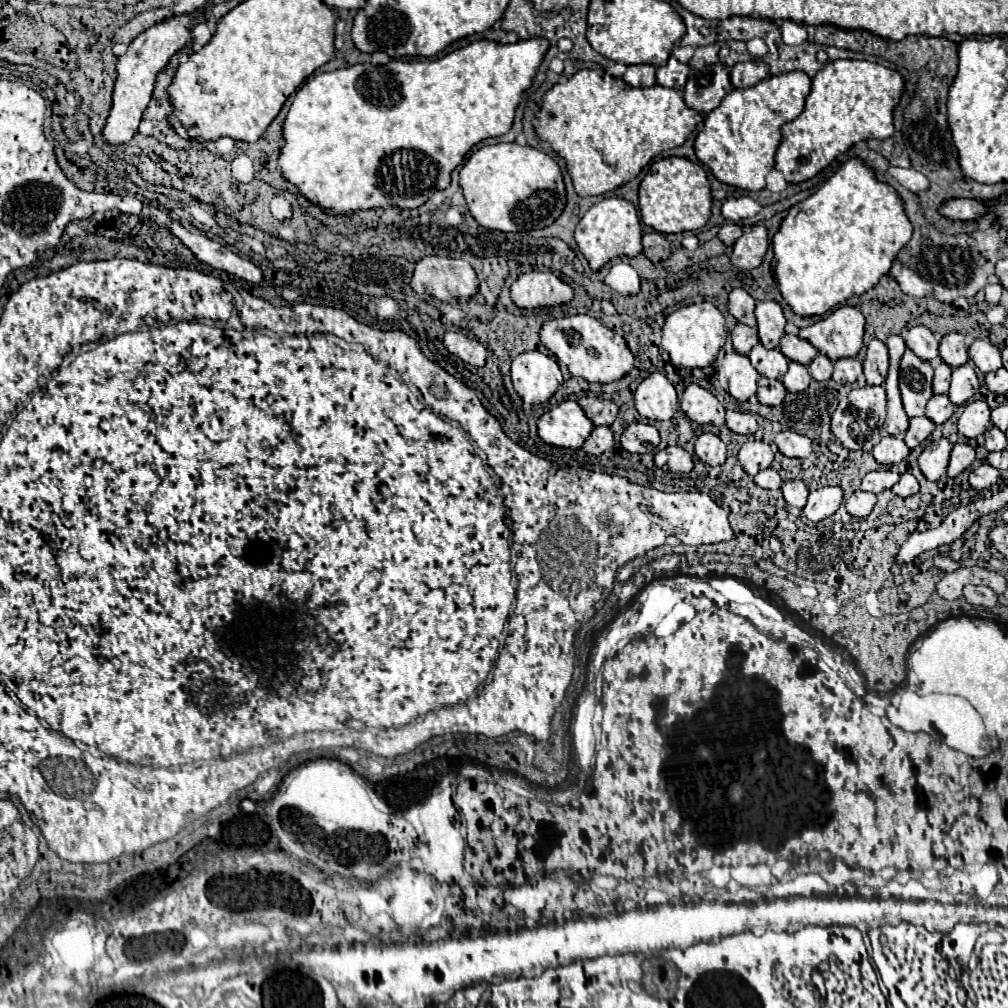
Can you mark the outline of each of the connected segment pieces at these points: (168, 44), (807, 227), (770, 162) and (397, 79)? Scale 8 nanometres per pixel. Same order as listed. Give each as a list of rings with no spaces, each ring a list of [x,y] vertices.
[[[190,14],[174,16],[166,22],[160,22],[152,28],[144,30],[140,36],[136,36],[136,40],[132,40],[128,44],[126,56],[118,58],[118,64],[116,64],[116,82],[114,82],[114,90],[112,90],[112,106],[110,106],[110,114],[106,118],[106,124],[102,128],[102,140],[106,144],[120,146],[120,144],[126,144],[136,134],[142,112],[146,110],[146,106],[152,98],[156,74],[168,64],[168,60],[182,46],[186,46],[194,40],[194,36],[190,32],[190,26],[194,26],[198,22],[206,22],[206,18],[196,20]]]
[[[850,158],[830,180],[820,186],[818,192],[794,204],[782,220],[772,238],[776,286],[786,304],[798,316],[822,316],[848,298],[860,296],[874,288],[878,280],[888,274],[896,254],[904,248],[904,244],[908,244],[910,236],[912,224],[904,214],[902,200],[896,190],[890,184],[880,182],[860,158]]]
[[[804,72],[768,76],[756,86],[732,90],[718,108],[704,116],[704,124],[694,140],[696,158],[724,184],[742,190],[762,190],[766,174],[774,168],[774,154],[782,138],[780,126],[802,112],[808,94],[810,76]]]
[[[530,38],[530,40],[520,40],[516,44],[498,44],[490,40],[476,40],[468,44],[466,48],[458,48],[442,58],[434,60],[390,60],[384,66],[372,66],[372,64],[356,64],[350,68],[310,76],[300,90],[294,94],[292,106],[288,110],[288,116],[282,126],[282,136],[284,136],[284,146],[280,148],[278,156],[278,166],[282,170],[282,176],[298,188],[298,192],[308,198],[312,204],[320,206],[326,214],[332,216],[342,216],[350,214],[356,210],[368,210],[368,208],[386,208],[386,206],[398,206],[398,208],[418,208],[422,206],[430,194],[444,190],[450,186],[450,172],[464,160],[464,154],[470,152],[472,146],[476,146],[480,140],[490,138],[490,136],[502,136],[510,130],[512,120],[514,120],[514,110],[522,98],[522,92],[530,88],[532,78],[548,50],[548,40],[544,38]]]

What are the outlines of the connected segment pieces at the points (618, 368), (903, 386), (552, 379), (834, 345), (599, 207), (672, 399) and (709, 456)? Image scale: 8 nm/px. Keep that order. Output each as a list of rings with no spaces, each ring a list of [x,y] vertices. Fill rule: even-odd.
[[[576,314],[560,320],[548,320],[540,332],[542,344],[558,358],[558,362],[566,364],[570,374],[576,378],[584,378],[588,382],[610,384],[626,376],[634,368],[634,356],[626,344],[626,340],[614,330],[602,326],[598,320]]]
[[[906,350],[900,362],[900,394],[910,418],[924,416],[926,404],[932,398],[932,366],[912,350]]]
[[[524,352],[512,360],[512,384],[516,394],[528,404],[542,404],[562,386],[558,362],[542,352]]]
[[[840,306],[820,322],[802,328],[798,336],[808,340],[818,352],[824,352],[832,362],[854,358],[862,348],[864,316],[852,306]]]
[[[616,196],[604,198],[598,204],[594,204],[582,216],[582,220],[574,230],[574,240],[592,270],[600,270],[604,264],[608,264],[612,258],[618,258],[618,256],[630,256],[630,258],[638,256],[642,252],[640,238],[642,238],[642,232],[640,232],[640,220],[638,220],[636,208],[632,206],[632,202]]]
[[[660,372],[650,374],[642,380],[636,394],[636,410],[642,418],[670,420],[678,410],[678,396],[668,378]]]
[[[700,434],[694,444],[694,454],[708,466],[720,466],[726,460],[726,444],[716,434]]]

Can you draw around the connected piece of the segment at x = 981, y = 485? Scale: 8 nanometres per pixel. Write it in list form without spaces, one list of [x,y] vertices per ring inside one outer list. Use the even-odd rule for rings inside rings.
[[[980,464],[980,466],[976,466],[972,472],[970,472],[970,486],[974,488],[974,490],[986,490],[986,488],[990,488],[990,486],[994,486],[996,482],[998,482],[998,478],[1000,478],[1000,472],[996,470],[996,468],[992,468],[990,464]]]

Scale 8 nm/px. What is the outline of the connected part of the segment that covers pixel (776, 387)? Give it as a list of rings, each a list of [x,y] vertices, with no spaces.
[[[760,378],[758,380],[758,400],[760,404],[766,406],[778,406],[784,396],[786,396],[786,388],[782,384],[782,380],[770,380],[770,378]]]

